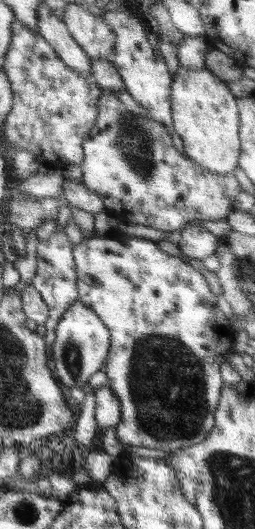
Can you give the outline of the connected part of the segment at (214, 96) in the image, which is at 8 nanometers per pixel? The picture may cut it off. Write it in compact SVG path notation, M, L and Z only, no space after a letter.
M180 68L171 83L171 118L173 130L183 141L185 155L210 173L228 175L239 164L239 111L237 98L228 83L214 76L208 69L194 71Z

